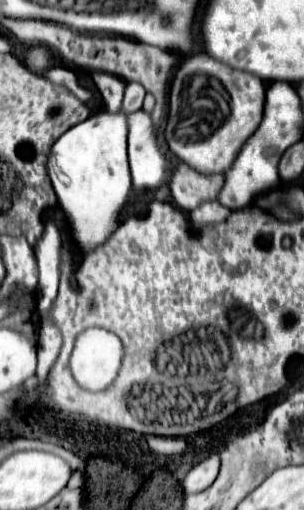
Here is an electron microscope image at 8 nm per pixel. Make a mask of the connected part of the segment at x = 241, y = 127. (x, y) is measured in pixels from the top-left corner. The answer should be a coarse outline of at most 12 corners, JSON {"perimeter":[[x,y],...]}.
{"perimeter":[[191,54],[169,88],[165,140],[225,172],[263,114],[261,78]]}

